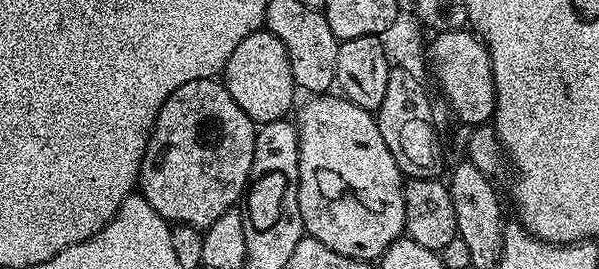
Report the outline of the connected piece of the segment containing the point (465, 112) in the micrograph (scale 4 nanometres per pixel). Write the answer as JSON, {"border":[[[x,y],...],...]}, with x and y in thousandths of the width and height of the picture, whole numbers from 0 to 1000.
{"border":[[[773,108],[738,123],[720,167],[716,160],[715,271],[725,283],[733,338],[751,372],[760,428],[780,472],[793,472],[813,461],[823,439],[825,283],[818,260],[818,193],[790,119]]]}

